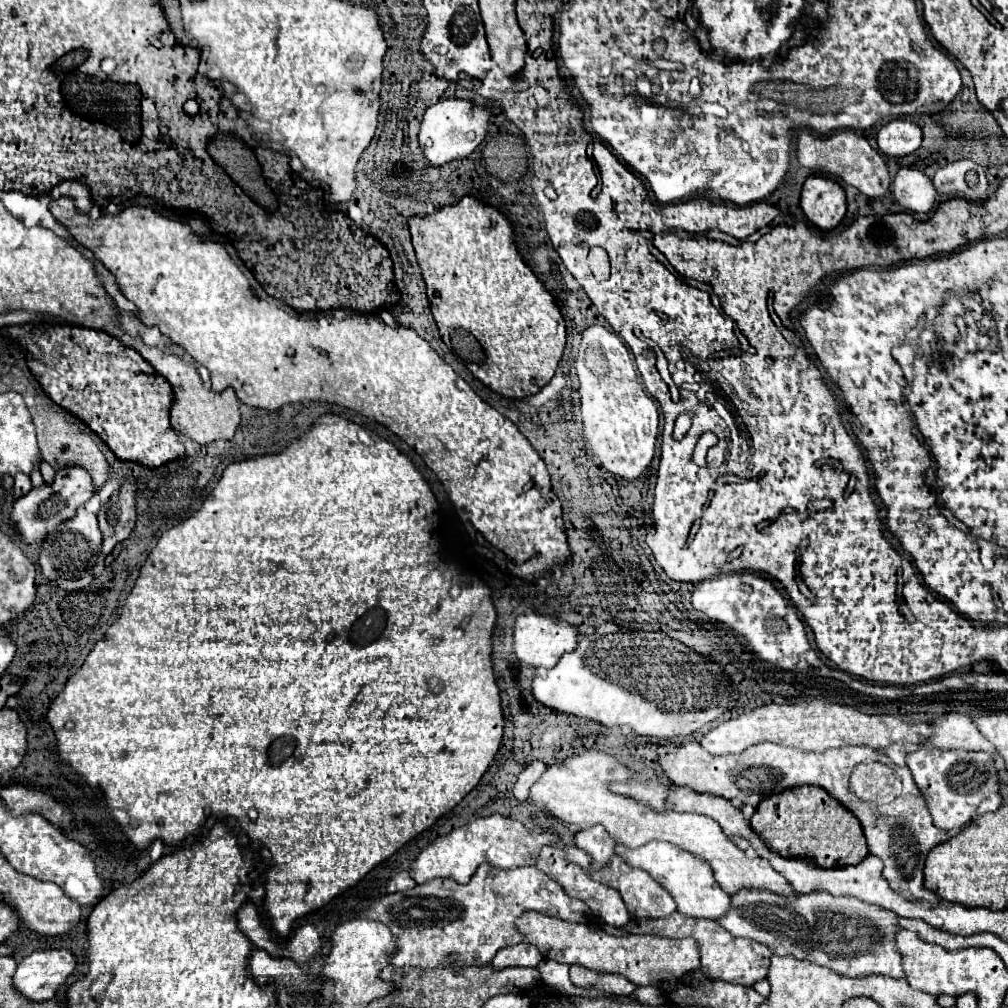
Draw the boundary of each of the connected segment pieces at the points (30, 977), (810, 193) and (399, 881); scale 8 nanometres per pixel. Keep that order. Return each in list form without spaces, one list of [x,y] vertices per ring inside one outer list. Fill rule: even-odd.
[[[37,950],[21,960],[17,966],[13,986],[27,998],[43,1002],[55,996],[57,988],[75,972],[77,958],[73,952],[61,950]]]
[[[809,176],[803,184],[801,208],[817,228],[831,230],[845,216],[845,190],[831,178]]]
[[[399,872],[391,878],[391,882],[387,885],[387,892],[403,892],[403,890],[413,888],[413,886],[415,886],[415,880],[407,872]]]

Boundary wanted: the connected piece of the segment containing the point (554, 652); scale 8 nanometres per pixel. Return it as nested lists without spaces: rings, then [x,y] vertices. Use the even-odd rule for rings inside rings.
[[[521,614],[515,620],[515,628],[513,628],[515,654],[523,664],[535,668],[553,668],[565,652],[573,652],[577,648],[577,634],[579,634],[577,626],[561,618],[541,616],[541,614]]]

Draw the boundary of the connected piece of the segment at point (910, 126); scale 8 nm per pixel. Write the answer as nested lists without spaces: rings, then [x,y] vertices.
[[[897,118],[879,130],[877,144],[887,156],[907,156],[921,146],[921,136],[921,128],[915,122]]]

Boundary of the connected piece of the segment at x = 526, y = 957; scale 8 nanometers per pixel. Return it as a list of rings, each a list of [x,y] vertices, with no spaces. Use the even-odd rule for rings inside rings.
[[[517,944],[517,946],[507,946],[495,954],[491,960],[491,968],[509,968],[509,966],[531,966],[535,968],[541,962],[541,954],[535,946],[527,944]]]

